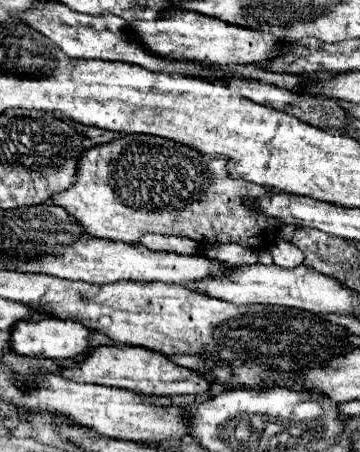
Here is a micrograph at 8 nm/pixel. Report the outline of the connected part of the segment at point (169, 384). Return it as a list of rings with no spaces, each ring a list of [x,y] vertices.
[[[98,346],[94,348],[86,358],[74,362],[74,366],[64,368],[62,376],[74,382],[92,382],[102,386],[116,386],[126,388],[138,394],[150,394],[150,396],[190,396],[190,394],[206,394],[208,382],[202,380],[202,376],[194,374],[188,368],[176,366],[160,352],[150,352],[148,348],[138,346]]]

